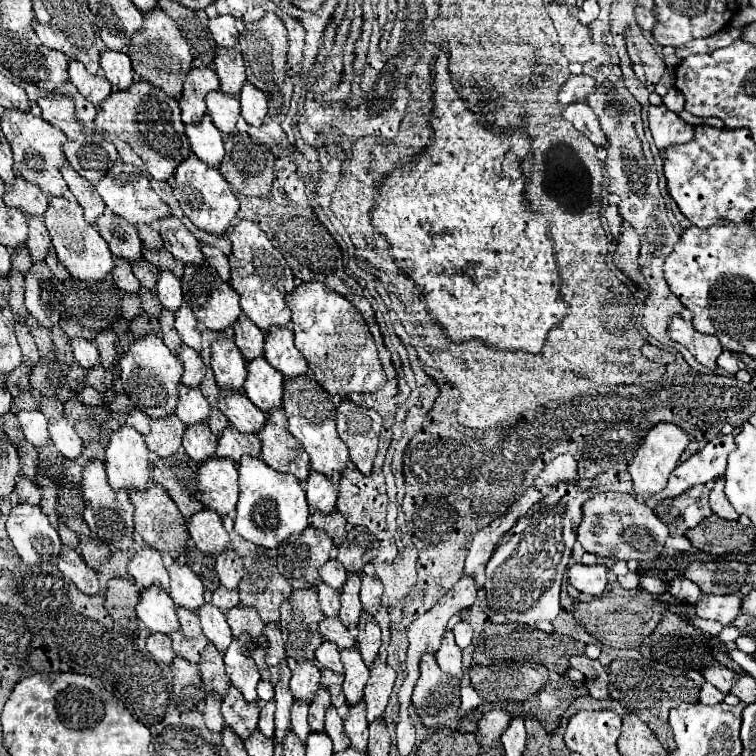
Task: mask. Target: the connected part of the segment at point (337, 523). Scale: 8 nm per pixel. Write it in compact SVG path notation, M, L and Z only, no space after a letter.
M315 513L311 519L311 525L325 531L331 539L333 539L333 545L339 547L343 541L345 541L345 519L341 513L335 513L335 515L319 515Z

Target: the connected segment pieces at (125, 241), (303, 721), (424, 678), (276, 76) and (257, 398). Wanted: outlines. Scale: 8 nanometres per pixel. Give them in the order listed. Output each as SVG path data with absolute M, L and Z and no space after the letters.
M109 209L105 211L103 219L99 219L97 225L101 237L109 243L109 251L113 253L113 257L125 259L129 263L143 259L143 251L141 251L143 245L135 227L123 223L123 219L113 215L113 211Z
M293 703L291 707L291 731L301 739L301 743L307 743L307 737L311 733L307 723L307 703Z
M423 655L421 677L413 689L413 707L427 729L441 729L457 719L459 681L445 675L435 655Z
M267 13L257 23L239 25L239 31L241 31L239 37L241 53L247 67L247 81L257 89L261 89L265 95L277 93L285 81L285 65L287 65L287 51L289 51L289 39L283 21L275 13Z
M263 357L251 361L247 371L245 393L253 405L263 413L279 409L283 405L283 375L279 375L279 371L275 371Z

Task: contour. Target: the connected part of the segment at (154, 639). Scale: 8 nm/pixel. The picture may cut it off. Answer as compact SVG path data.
M149 635L147 639L147 651L159 661L159 663L165 663L165 665L173 665L173 659L175 659L175 653L171 649L171 639L167 635Z

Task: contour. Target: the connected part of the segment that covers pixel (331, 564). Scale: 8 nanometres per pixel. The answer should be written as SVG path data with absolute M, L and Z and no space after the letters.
M329 559L321 569L319 569L319 575L321 575L321 581L337 591L343 589L345 581L347 581L347 571L345 567L337 561L337 559Z

